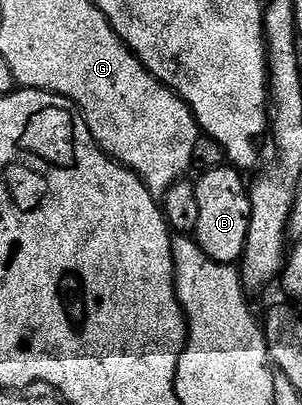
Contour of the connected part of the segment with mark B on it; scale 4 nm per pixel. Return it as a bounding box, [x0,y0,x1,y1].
[195,166,251,265]

